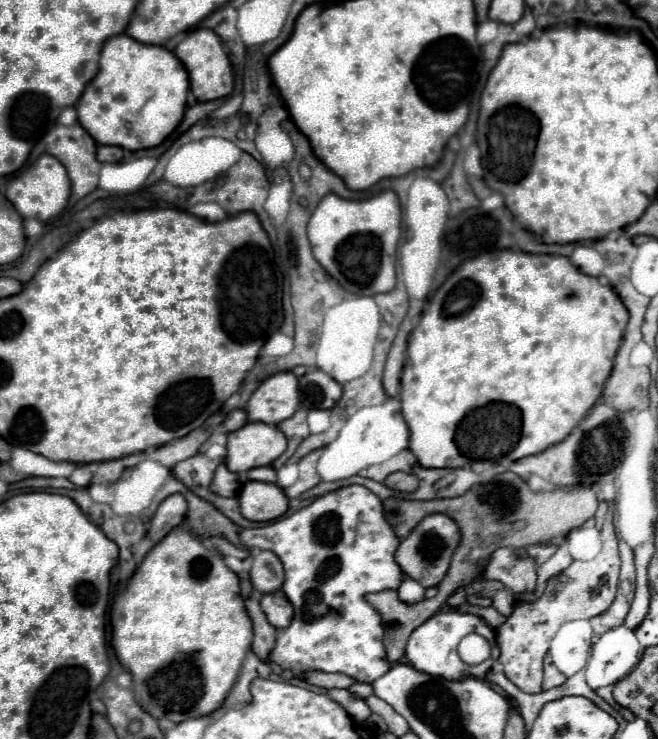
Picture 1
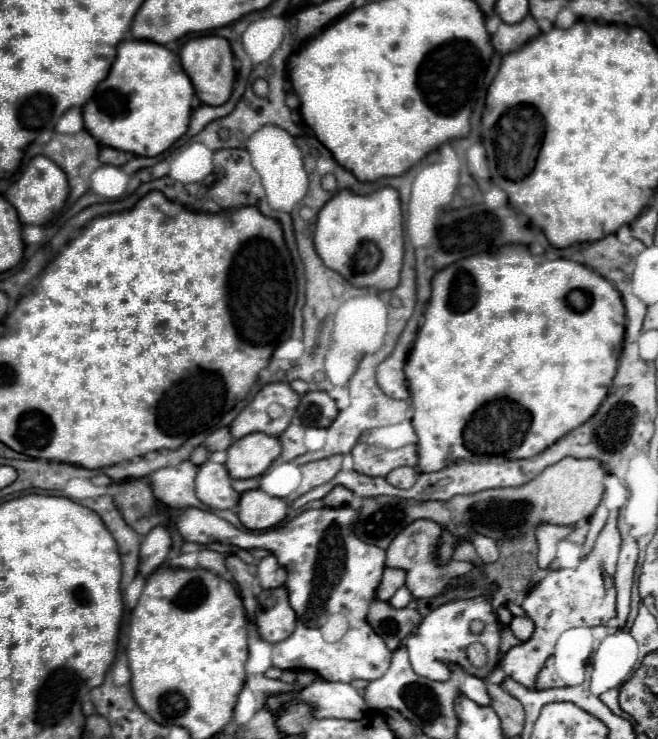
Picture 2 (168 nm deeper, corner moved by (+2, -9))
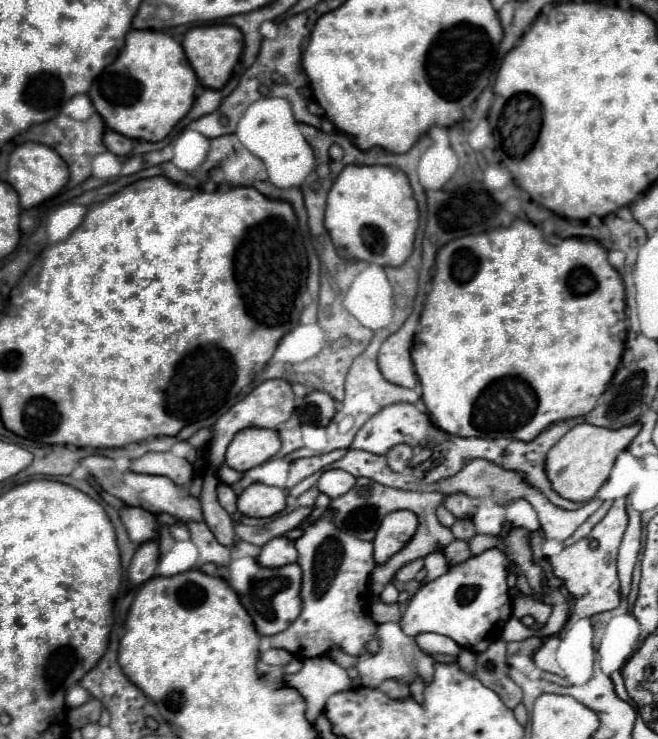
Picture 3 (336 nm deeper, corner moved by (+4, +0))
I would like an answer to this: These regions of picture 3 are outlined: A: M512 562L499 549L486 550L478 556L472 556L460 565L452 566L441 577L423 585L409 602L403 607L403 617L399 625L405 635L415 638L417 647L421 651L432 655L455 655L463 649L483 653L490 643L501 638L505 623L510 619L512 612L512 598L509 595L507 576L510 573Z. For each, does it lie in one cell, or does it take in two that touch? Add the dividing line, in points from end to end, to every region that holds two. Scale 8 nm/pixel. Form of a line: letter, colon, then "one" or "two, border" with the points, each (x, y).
A: two, border (414, 637), (422, 632), (436, 632), (449, 636), (463, 648)

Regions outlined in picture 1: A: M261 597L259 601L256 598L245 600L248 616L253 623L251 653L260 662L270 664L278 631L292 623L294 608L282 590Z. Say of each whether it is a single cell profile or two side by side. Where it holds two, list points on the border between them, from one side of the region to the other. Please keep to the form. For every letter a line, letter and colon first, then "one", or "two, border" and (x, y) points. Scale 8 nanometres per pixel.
A: two, border (259, 601), (259, 606), (265, 618), (278, 630)

